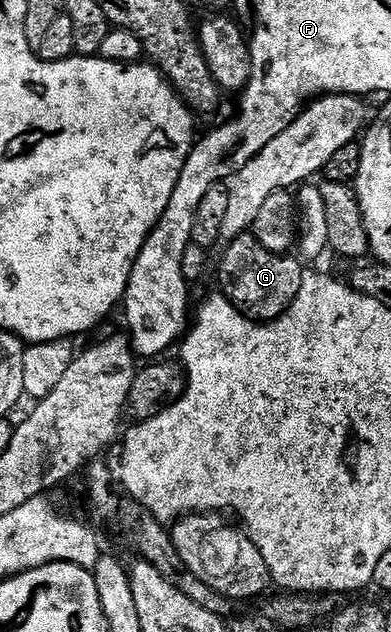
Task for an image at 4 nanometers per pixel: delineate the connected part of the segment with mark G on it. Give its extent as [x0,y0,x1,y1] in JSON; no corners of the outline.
[217,233,307,321]

